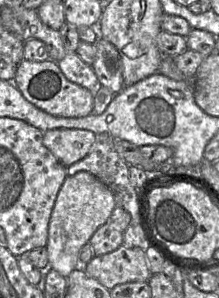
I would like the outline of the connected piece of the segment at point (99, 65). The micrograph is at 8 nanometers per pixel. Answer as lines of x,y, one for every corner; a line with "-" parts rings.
99,38
95,42
96,59
91,65
102,86
117,94
125,87
121,55
114,44

